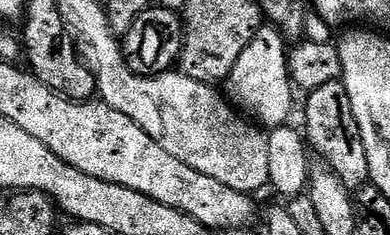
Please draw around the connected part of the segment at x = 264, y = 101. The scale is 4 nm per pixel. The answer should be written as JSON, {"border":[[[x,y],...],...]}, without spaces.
{"border":[[[274,28],[256,30],[254,42],[247,45],[245,52],[241,52],[233,72],[225,79],[227,101],[242,111],[248,119],[267,128],[284,125],[291,114],[293,83],[289,73],[289,54],[286,49],[283,51],[283,45],[285,39],[278,30]]]}

